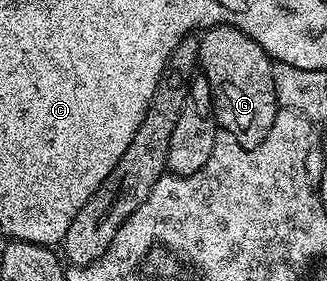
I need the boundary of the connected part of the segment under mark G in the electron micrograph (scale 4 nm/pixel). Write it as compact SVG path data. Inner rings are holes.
M212 26L210 30L202 31L199 38L198 69L209 80L211 106L215 110L218 129L228 130L242 146L260 146L265 136L269 136L269 128L273 128L273 120L281 109L277 92L274 90L273 59L263 51L261 44L257 44L257 40L232 26Z

